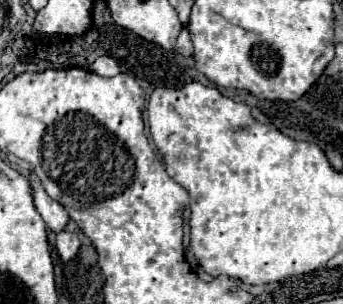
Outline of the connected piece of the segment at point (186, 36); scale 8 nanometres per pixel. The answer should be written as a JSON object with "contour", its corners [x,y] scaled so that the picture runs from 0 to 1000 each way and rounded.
{"contour":[[[534,92],[513,138],[513,164],[522,178],[554,188],[566,174],[566,155],[554,125],[554,112],[542,92]]]}

